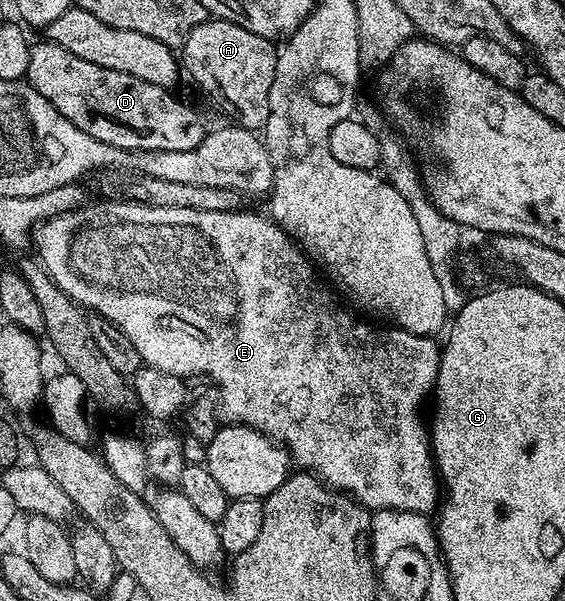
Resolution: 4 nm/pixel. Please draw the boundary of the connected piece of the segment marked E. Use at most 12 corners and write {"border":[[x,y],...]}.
{"border":[[122,198],[38,259],[146,367],[375,512],[431,514],[438,339],[266,215]]}

